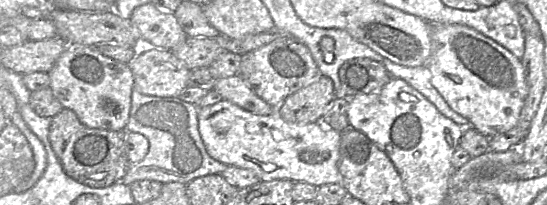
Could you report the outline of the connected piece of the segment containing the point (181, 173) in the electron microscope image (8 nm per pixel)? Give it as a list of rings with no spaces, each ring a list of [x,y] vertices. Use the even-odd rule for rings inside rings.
[[[134,87],[126,131],[144,135],[149,141],[149,150],[142,161],[130,165],[121,182],[127,186],[140,180],[187,185],[198,177],[222,174],[228,165],[207,153],[198,129],[198,110],[196,104],[185,102],[179,97],[144,95]]]

